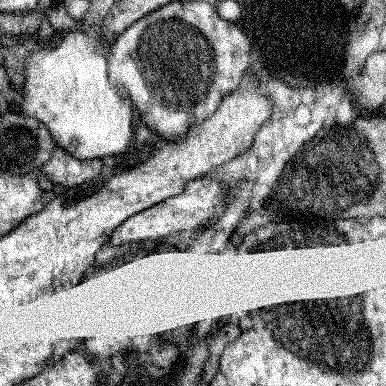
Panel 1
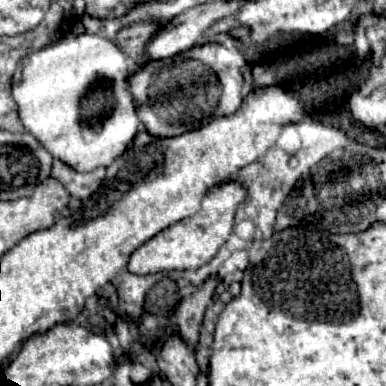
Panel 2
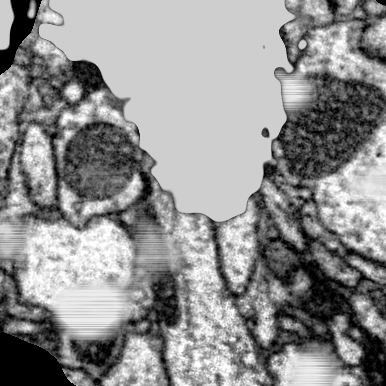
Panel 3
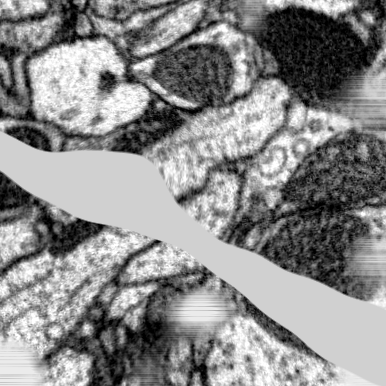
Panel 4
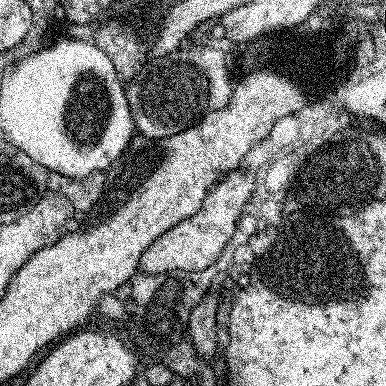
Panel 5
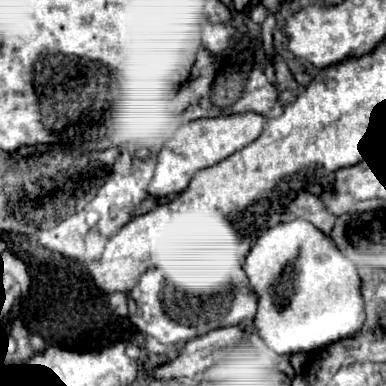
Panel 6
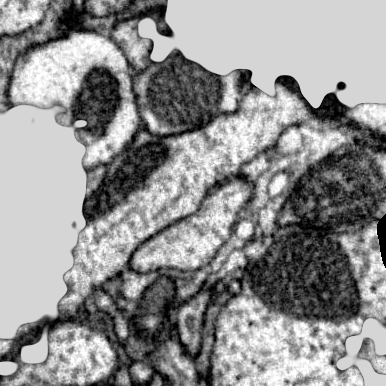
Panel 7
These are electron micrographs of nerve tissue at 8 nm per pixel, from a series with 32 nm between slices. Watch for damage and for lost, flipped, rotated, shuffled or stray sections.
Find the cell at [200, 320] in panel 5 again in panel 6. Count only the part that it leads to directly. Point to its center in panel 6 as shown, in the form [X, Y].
[201, 77]

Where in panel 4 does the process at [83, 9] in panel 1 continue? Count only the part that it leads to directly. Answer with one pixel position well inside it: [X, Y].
[82, 27]

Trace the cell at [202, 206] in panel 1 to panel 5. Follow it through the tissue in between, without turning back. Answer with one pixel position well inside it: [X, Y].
[194, 244]

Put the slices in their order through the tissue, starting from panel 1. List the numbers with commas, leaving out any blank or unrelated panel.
1, 3, 4, 6, 2, 7, 5

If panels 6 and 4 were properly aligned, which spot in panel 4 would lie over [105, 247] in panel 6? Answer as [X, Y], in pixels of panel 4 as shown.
[285, 119]

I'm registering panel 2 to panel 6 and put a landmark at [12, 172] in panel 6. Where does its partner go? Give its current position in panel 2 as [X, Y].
[375, 204]

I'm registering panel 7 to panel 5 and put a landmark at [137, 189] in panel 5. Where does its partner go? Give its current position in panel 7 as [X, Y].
[138, 184]

